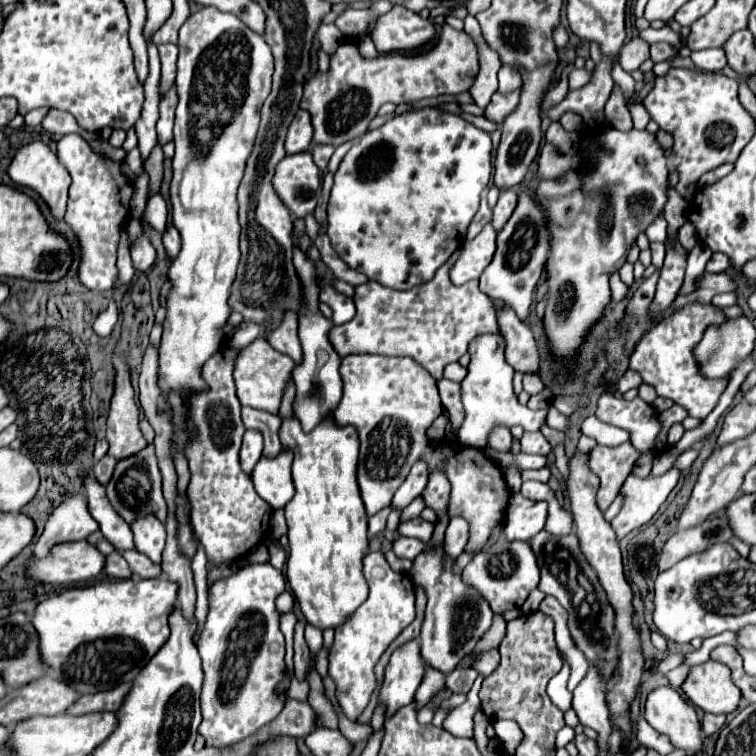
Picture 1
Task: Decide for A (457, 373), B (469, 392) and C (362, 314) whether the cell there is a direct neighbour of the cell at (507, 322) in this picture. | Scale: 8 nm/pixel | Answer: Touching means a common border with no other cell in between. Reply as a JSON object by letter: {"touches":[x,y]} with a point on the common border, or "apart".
{"A":"apart","B":{"touches":[504,352]},"C":{"touches":[497,321]}}

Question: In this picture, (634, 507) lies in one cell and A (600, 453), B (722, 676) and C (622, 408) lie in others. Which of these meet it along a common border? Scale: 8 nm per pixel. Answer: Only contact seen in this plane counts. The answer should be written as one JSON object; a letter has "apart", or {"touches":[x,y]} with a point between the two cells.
{"A":{"touches":[624,482]},"B":"apart","C":{"touches":[639,476]}}

